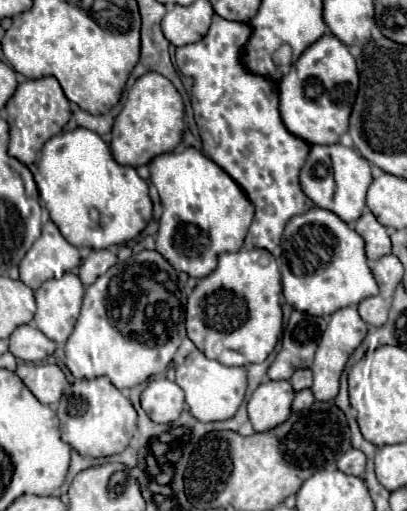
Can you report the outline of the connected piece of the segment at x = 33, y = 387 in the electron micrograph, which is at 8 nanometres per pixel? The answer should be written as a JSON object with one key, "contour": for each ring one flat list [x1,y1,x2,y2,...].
{"contour":[[21,364,17,366,17,376,29,386,29,390,45,404,57,404,67,386,67,378,57,364]]}

